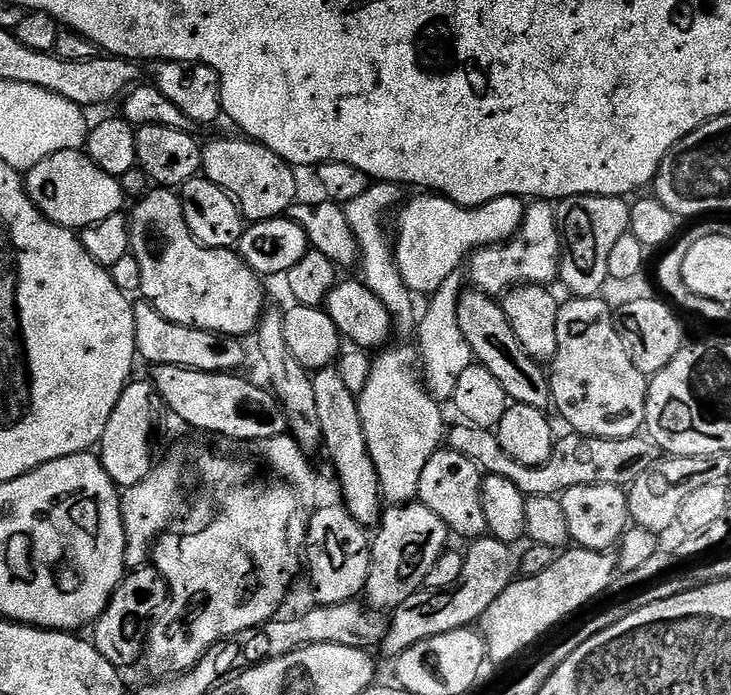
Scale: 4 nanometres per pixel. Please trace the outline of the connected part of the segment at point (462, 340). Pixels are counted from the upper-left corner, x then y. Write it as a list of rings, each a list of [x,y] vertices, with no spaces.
[[[463,269],[456,270],[449,274],[438,286],[438,290],[429,295],[426,310],[416,324],[416,335],[422,364],[426,372],[422,374],[425,388],[436,400],[441,402],[451,401],[457,390],[458,380],[463,371],[470,368],[474,362],[470,344],[466,341],[466,336],[458,325],[457,304],[460,295],[464,291],[466,284],[466,274]]]

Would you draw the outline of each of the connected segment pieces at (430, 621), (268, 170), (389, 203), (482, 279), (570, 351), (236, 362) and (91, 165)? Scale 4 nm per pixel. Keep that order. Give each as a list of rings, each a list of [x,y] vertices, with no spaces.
[[[485,534],[480,539],[471,541],[467,547],[462,572],[458,574],[458,578],[450,588],[421,590],[410,594],[410,598],[406,598],[406,602],[402,602],[391,613],[388,633],[385,634],[382,643],[382,650],[389,658],[402,655],[410,646],[414,646],[431,636],[446,634],[450,630],[475,625],[486,614],[486,610],[490,610],[490,606],[494,603],[494,598],[498,598],[498,594],[502,594],[502,590],[506,590],[506,586],[512,583],[514,579],[514,573],[512,573],[512,568],[514,572],[514,556],[512,560],[513,549],[509,545],[503,544],[501,540],[496,540],[494,537]]]
[[[212,140],[203,145],[200,154],[203,175],[214,186],[226,190],[226,194],[236,203],[245,221],[274,220],[283,217],[293,204],[297,203],[296,176],[293,165],[274,154],[274,150],[255,140]]]
[[[369,183],[365,192],[358,194],[358,198],[354,198],[346,205],[344,213],[350,222],[350,230],[360,247],[358,272],[361,272],[359,275],[362,277],[362,283],[388,307],[388,312],[394,317],[399,331],[401,328],[402,331],[410,331],[411,333],[414,328],[414,316],[413,318],[411,316],[414,293],[402,282],[402,274],[396,265],[394,244],[389,233],[388,236],[384,233],[383,224],[384,212],[390,211],[389,213],[391,213],[401,203],[402,195],[400,196],[400,192],[402,192],[402,188],[398,184]]]
[[[533,199],[531,203],[527,205],[524,209],[524,221],[522,222],[519,229],[517,229],[514,236],[511,239],[505,240],[503,243],[497,244],[489,244],[485,248],[478,248],[475,252],[472,253],[470,259],[466,264],[466,272],[470,277],[470,284],[475,291],[484,292],[487,296],[491,296],[493,298],[503,297],[505,294],[512,291],[514,288],[519,288],[522,284],[543,284],[545,286],[551,285],[551,280],[555,281],[557,277],[560,275],[560,250],[561,250],[561,242],[560,242],[560,227],[558,226],[558,222],[556,221],[556,210],[555,207],[547,200],[538,200]]]
[[[581,296],[579,298],[565,299],[560,306],[558,314],[558,350],[556,357],[550,361],[550,383],[552,386],[552,404],[554,408],[560,411],[560,416],[569,424],[571,431],[578,436],[593,436],[594,438],[610,438],[617,440],[618,438],[630,438],[637,435],[644,428],[644,415],[646,414],[646,398],[648,397],[649,377],[643,376],[638,370],[638,366],[634,366],[634,362],[630,362],[630,354],[626,354],[626,346],[622,346],[622,338],[618,338],[618,330],[616,329],[616,321],[614,319],[613,309],[605,299],[593,298],[590,296]]]
[[[147,302],[133,303],[134,338],[136,350],[141,361],[148,366],[165,364],[189,368],[199,372],[231,372],[240,370],[244,364],[244,348],[239,339],[221,332],[211,332],[205,328],[191,328],[170,322],[158,314]]]
[[[62,150],[58,154],[50,154],[50,158],[38,162],[38,166],[28,169],[26,173],[28,196],[38,211],[50,222],[73,230],[90,228],[106,218],[121,215],[123,208],[120,207],[124,204],[124,188],[120,184],[123,183],[117,177],[106,174],[106,170],[96,165],[84,150]]]

